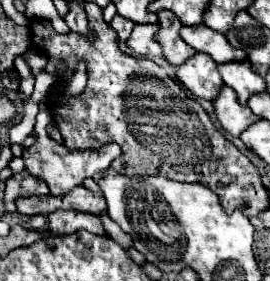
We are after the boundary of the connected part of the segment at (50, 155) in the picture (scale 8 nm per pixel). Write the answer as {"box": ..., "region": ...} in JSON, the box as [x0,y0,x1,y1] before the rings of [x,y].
{"box":[23,123,121,195],"region":[[[37,123],[37,129],[39,133],[39,139],[35,145],[23,149],[23,161],[25,161],[25,169],[27,173],[31,173],[33,177],[39,177],[41,181],[47,183],[51,195],[65,195],[69,193],[73,187],[81,185],[83,179],[87,177],[93,177],[95,173],[99,171],[105,171],[113,159],[117,159],[121,155],[121,147],[111,143],[111,145],[103,145],[101,149],[89,149],[89,151],[69,151],[63,143],[57,143],[53,141],[43,129],[39,129],[39,123]]]}

